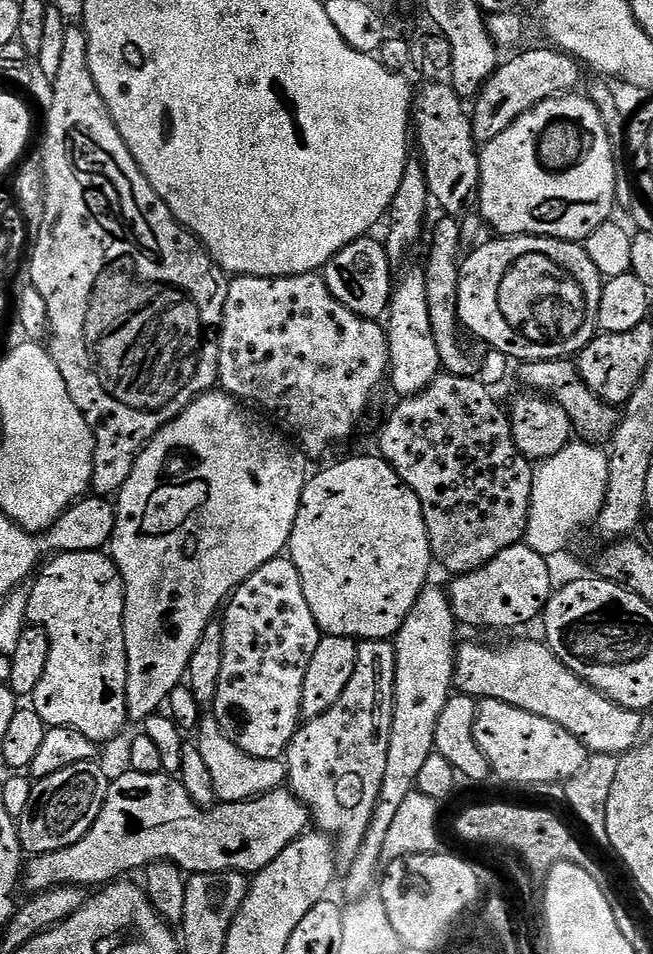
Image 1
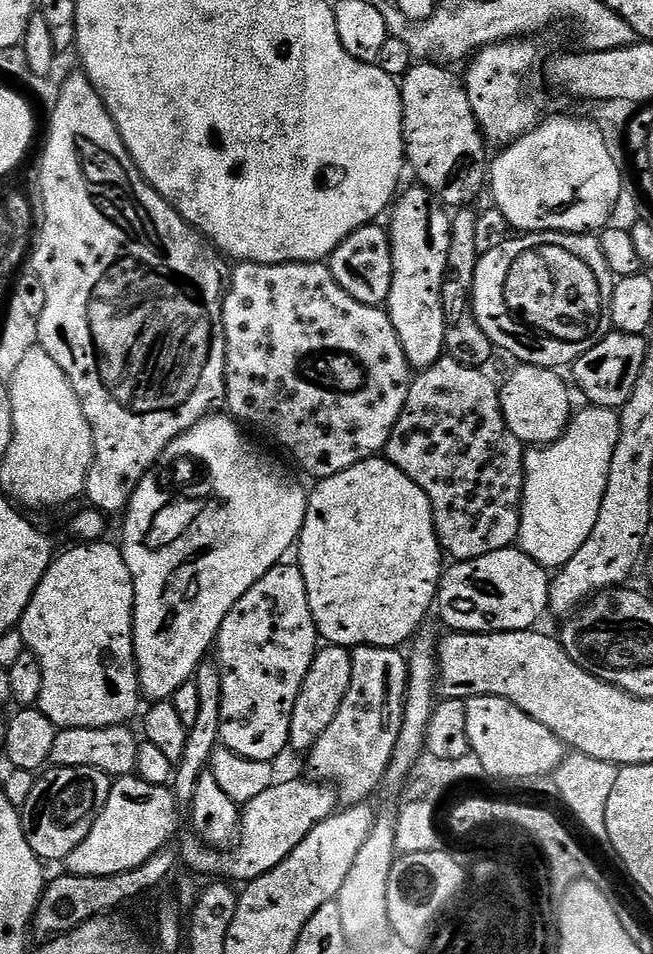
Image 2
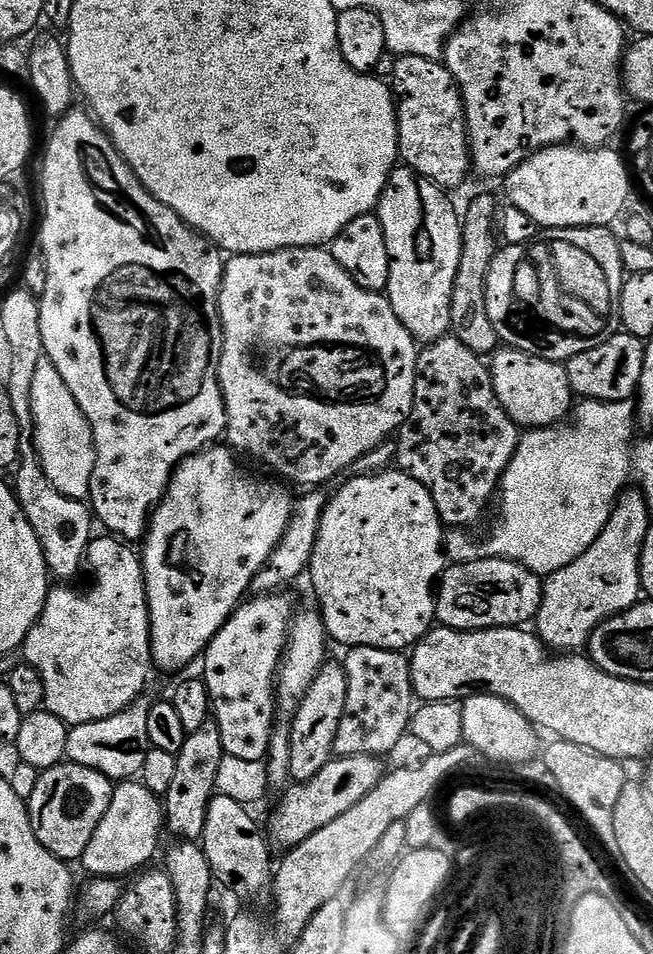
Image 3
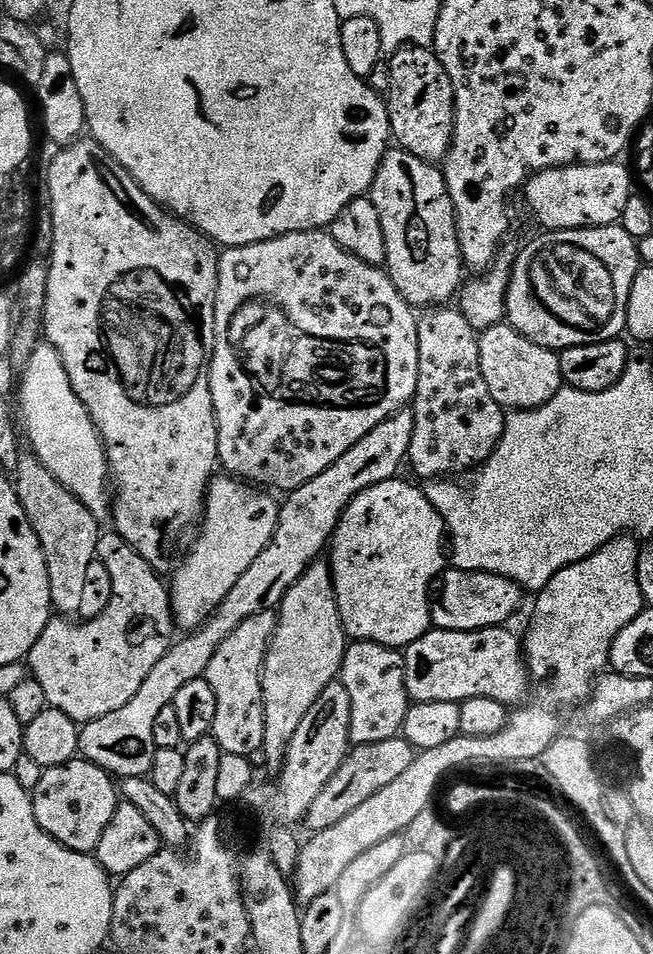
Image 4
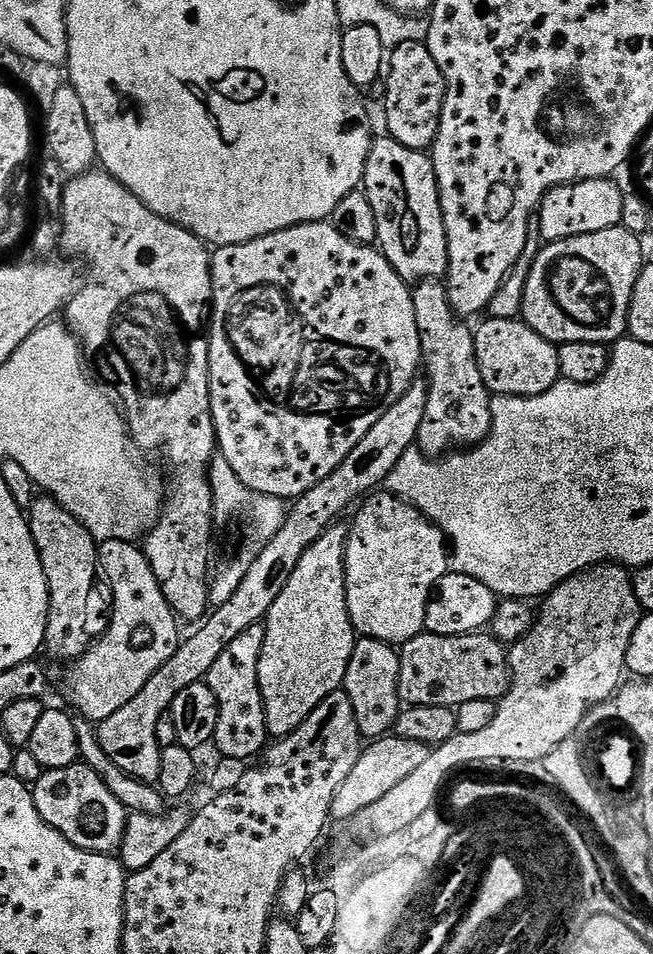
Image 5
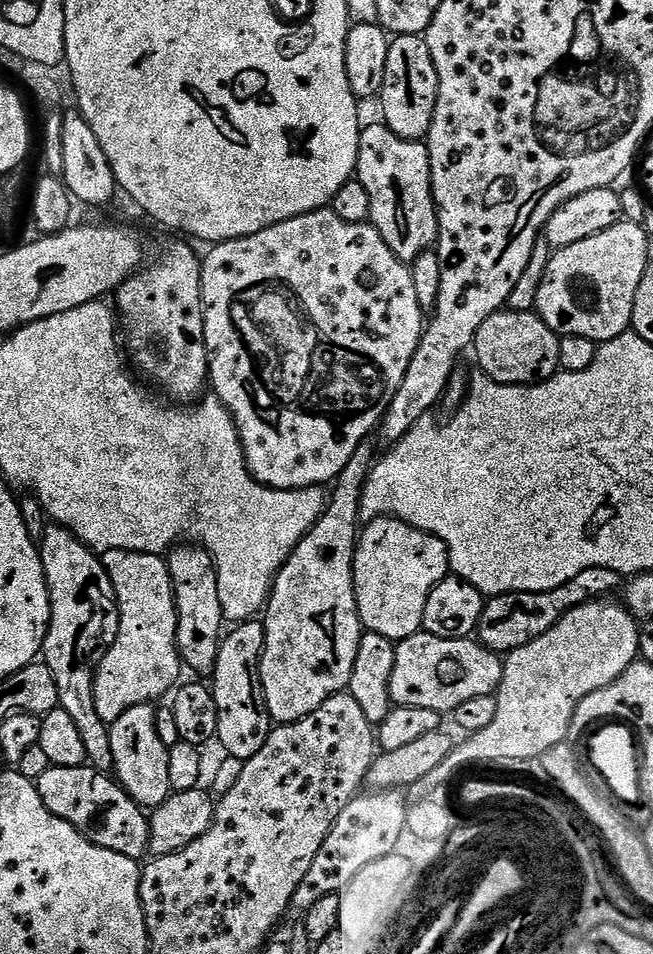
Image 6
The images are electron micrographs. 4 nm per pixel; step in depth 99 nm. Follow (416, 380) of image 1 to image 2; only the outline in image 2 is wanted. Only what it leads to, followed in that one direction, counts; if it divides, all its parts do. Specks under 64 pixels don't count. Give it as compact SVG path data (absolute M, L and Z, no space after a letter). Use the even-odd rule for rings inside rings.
M405 187L397 195L391 209L392 224L387 225L392 243L392 285L386 301L386 311L402 342L402 350L412 370L434 366L445 355L446 318L442 306L442 286L450 258L452 217L427 188Z

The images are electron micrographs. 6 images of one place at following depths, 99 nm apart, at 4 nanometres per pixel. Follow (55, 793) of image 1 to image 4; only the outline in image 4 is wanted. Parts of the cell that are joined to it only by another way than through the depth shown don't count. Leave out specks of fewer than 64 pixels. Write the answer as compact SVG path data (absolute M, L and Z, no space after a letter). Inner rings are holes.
M83 758L44 769L42 782L38 782L32 793L38 826L62 842L62 846L89 854L95 853L98 842L102 842L102 834L106 834L106 826L110 826L110 818L114 818L117 803L117 781L103 768Z

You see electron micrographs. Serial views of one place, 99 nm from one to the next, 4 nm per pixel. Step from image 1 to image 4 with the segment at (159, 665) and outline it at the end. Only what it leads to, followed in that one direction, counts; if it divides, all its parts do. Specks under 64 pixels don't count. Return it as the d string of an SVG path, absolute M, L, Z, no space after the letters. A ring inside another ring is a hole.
M228 474L217 475L209 483L208 494L204 497L204 533L191 541L188 557L179 561L170 580L172 615L179 627L181 624L184 630L199 628L224 601L226 594L234 590L234 582L250 570L254 558L266 550L280 517L280 504L275 498Z

